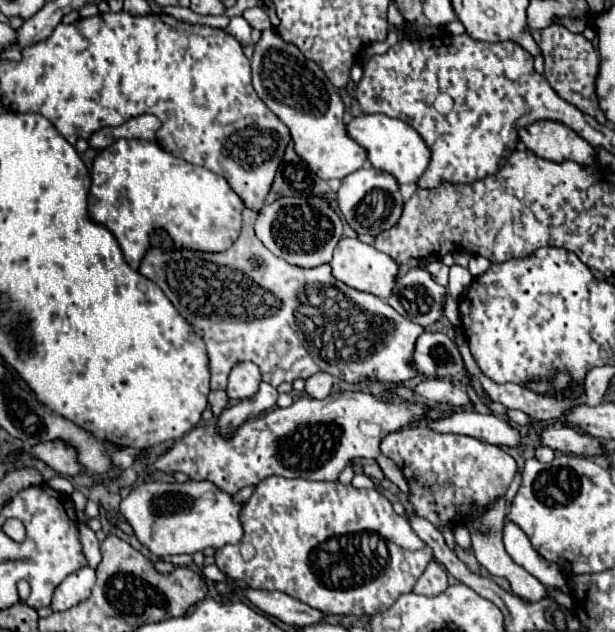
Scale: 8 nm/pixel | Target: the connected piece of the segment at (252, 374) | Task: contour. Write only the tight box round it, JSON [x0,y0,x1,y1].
[226,363,262,401]

